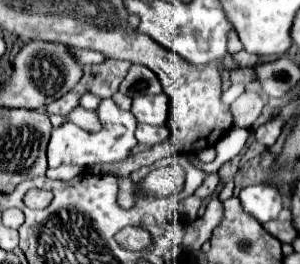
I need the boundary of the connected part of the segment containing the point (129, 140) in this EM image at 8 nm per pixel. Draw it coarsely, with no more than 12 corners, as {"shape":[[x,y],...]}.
{"shape":[[111,98],[99,132],[73,122],[51,130],[49,168],[125,160],[135,148],[135,116]]}

